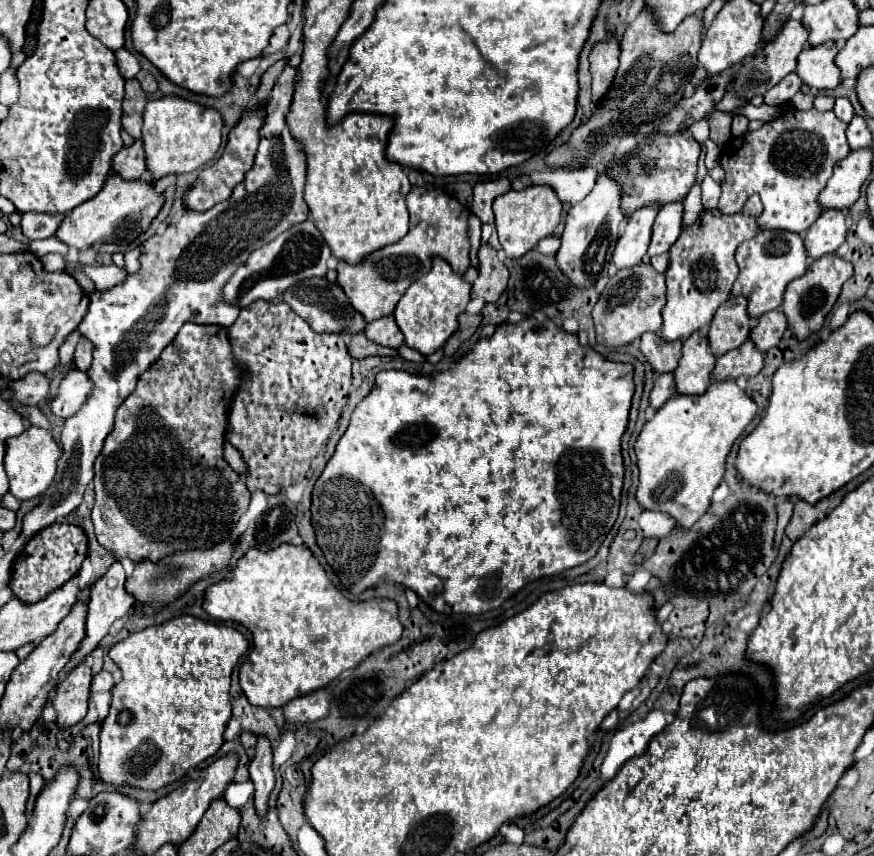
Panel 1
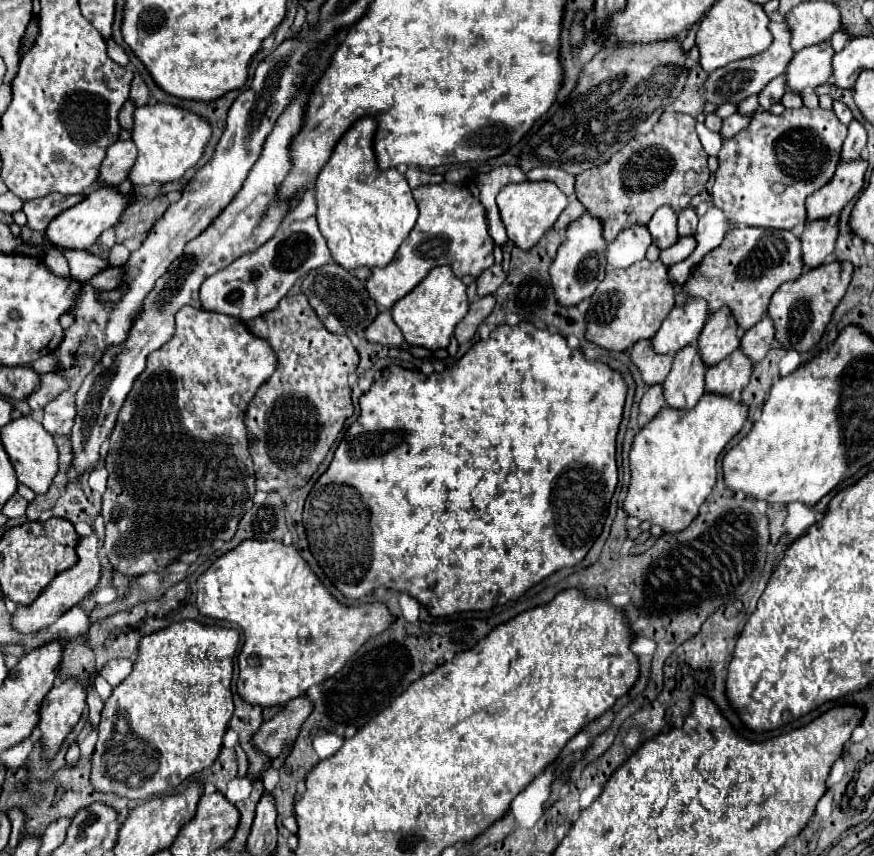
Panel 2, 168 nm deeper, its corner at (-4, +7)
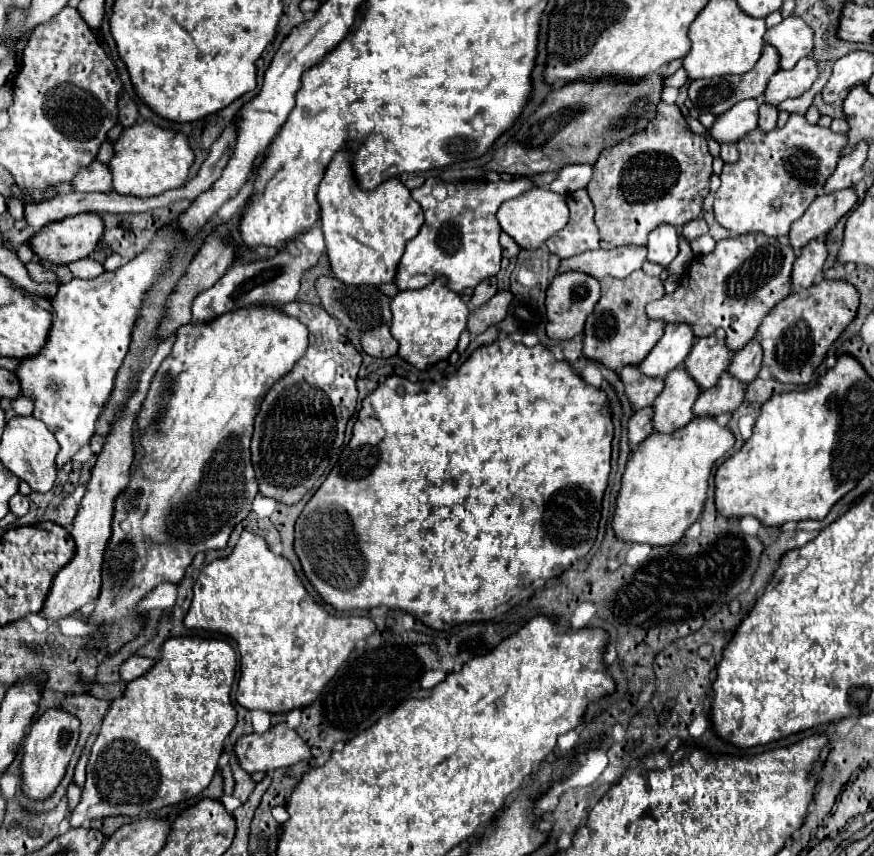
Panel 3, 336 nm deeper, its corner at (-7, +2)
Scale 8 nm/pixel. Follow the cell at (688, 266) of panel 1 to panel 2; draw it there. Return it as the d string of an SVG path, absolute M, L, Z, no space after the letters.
M690 298L686 306L674 306L652 338L654 350L660 354L674 354L676 350L692 344L700 336L708 316L710 308L702 298Z

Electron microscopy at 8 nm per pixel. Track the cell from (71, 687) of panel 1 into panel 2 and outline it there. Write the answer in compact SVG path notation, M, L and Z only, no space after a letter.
M66 678L54 684L40 708L40 730L46 758L52 758L86 708L86 690L80 680Z

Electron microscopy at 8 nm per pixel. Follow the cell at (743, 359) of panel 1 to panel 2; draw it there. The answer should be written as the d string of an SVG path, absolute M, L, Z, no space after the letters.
M738 348L722 362L706 370L706 390L712 394L728 396L734 390L742 390L750 382L750 376L752 376L752 362Z

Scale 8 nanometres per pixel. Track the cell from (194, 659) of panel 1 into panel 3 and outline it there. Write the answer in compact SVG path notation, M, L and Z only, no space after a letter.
M201 637L167 639L155 667L127 683L123 697L115 699L109 713L103 717L101 731L91 747L87 763L87 783L79 805L69 815L69 825L81 827L85 819L103 819L111 815L137 817L199 795L211 783L223 753L225 737L235 727L237 713L229 697L233 677L235 651L227 641Z

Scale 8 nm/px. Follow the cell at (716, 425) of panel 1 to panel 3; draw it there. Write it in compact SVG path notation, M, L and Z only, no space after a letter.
M693 419L687 427L681 427L673 433L651 433L631 455L625 465L625 473L621 477L621 489L615 499L613 513L613 531L625 543L647 543L653 547L673 545L683 533L697 521L703 511L703 503L707 497L707 481L713 469L713 463L721 459L735 443L735 437L729 429L719 427L715 419Z

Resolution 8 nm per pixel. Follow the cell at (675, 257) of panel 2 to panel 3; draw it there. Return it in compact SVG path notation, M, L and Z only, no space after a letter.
M703 235L691 243L691 249L695 255L705 255L705 253L713 251L713 247L715 247L715 239L711 235Z

